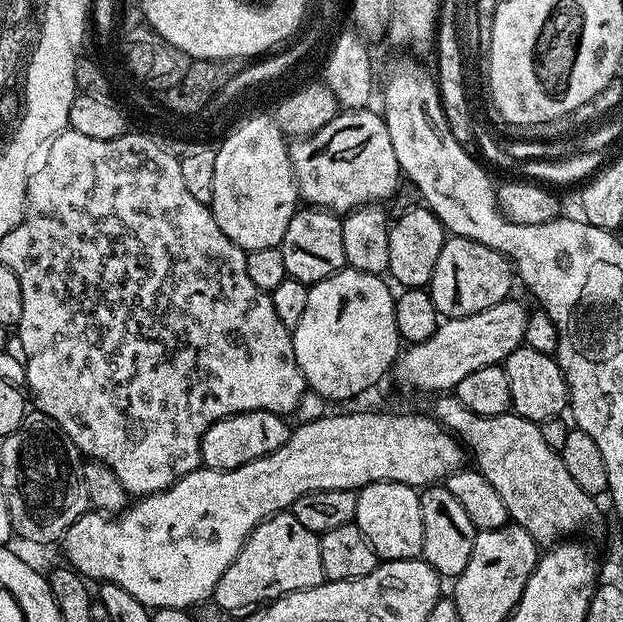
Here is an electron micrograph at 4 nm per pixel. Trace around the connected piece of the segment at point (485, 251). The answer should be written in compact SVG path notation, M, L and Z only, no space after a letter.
M451 237L444 242L441 257L437 257L429 290L440 316L460 319L503 302L512 294L511 279L513 283L511 261L499 251L481 245L476 239Z

